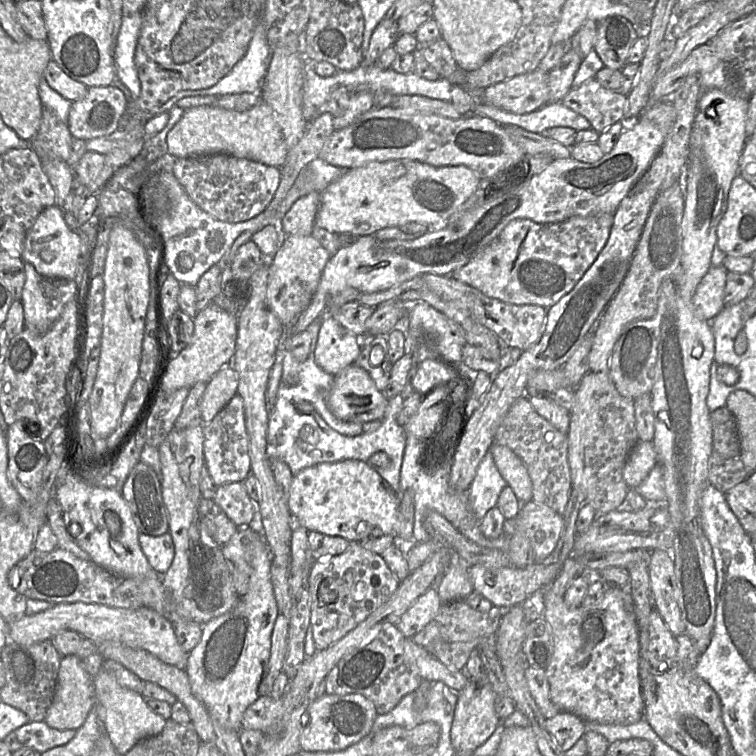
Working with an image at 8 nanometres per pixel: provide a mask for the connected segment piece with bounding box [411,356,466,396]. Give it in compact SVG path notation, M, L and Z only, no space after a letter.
M443 356L421 361L411 378L411 384L423 396L441 384L457 384L466 389L466 381L461 372Z

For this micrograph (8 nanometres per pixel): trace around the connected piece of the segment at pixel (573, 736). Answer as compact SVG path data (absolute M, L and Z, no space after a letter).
M565 711L546 719L545 727L562 752L572 748L586 731L584 720Z

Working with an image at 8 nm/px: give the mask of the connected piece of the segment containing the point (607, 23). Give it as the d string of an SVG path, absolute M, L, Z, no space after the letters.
M612 15L598 24L593 49L605 67L622 70L629 50L639 36L640 28L619 15Z

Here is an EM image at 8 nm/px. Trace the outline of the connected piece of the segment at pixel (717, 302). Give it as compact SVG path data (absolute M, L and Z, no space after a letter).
M723 265L711 266L698 284L693 305L699 318L710 321L723 309L727 272Z

